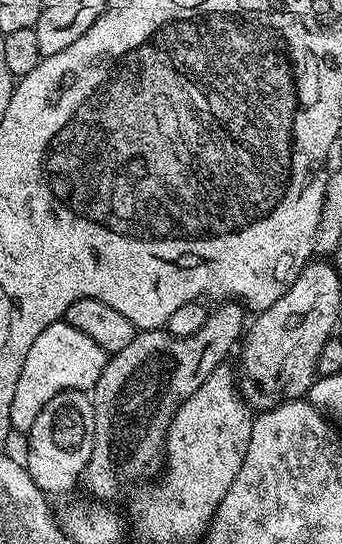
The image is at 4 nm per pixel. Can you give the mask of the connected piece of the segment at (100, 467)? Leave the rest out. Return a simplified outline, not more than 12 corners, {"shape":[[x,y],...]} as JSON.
{"shape":[[246,308],[189,336],[145,328],[90,389],[82,477],[111,502],[163,465],[182,402],[229,359]]}

